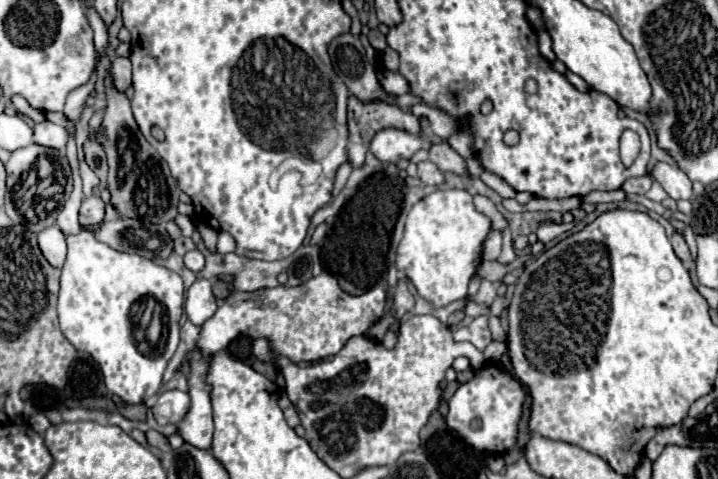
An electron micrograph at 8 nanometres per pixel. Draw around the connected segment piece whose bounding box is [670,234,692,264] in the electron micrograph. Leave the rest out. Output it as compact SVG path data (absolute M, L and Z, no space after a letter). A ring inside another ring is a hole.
M674 234L674 236L670 238L670 242L672 242L672 248L674 248L676 256L678 256L684 264L688 264L692 258L690 258L690 250L688 250L688 246L686 246L686 242L684 242L684 236Z

